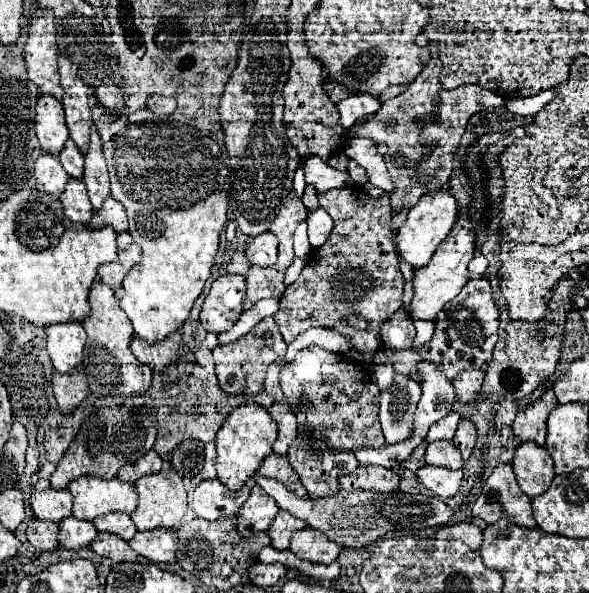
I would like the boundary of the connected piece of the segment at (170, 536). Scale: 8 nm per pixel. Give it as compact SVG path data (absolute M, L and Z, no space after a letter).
M154 529L136 533L130 541L130 547L152 561L154 565L168 565L176 561L178 537L172 529Z

